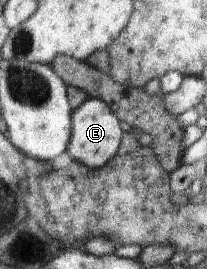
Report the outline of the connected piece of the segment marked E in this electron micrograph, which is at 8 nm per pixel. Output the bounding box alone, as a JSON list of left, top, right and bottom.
[66,98,123,169]

